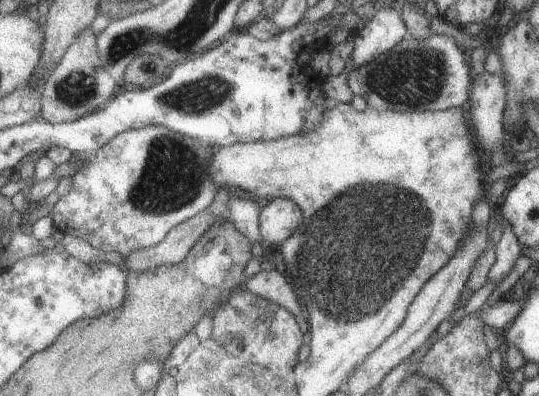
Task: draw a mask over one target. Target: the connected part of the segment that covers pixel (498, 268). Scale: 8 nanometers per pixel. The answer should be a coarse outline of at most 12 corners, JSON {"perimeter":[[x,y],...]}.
{"perimeter":[[506,222],[493,246],[496,261],[487,282],[499,284],[515,267],[523,251]]}

